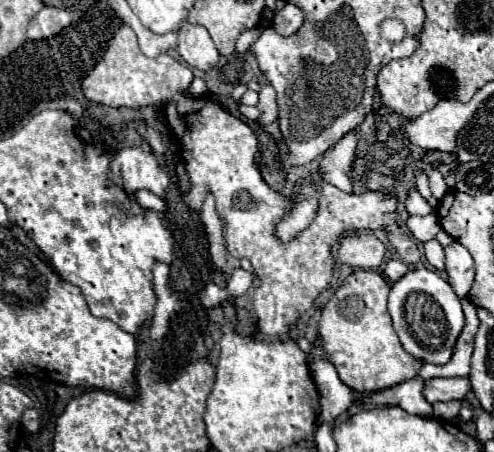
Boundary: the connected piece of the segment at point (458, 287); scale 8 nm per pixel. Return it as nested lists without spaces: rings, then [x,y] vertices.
[[[458,241],[446,247],[446,273],[454,293],[464,299],[474,281],[474,261]]]

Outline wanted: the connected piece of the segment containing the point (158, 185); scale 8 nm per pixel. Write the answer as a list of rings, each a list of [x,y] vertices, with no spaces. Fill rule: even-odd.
[[[142,141],[140,147],[124,147],[116,151],[110,167],[112,181],[118,183],[126,193],[132,195],[140,189],[146,189],[160,199],[166,199],[170,175],[160,167],[146,141]]]

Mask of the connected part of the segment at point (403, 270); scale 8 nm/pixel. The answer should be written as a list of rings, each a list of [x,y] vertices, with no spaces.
[[[392,259],[392,261],[386,263],[384,273],[386,273],[386,277],[390,281],[398,281],[400,277],[404,277],[408,273],[408,265],[404,261],[400,261],[400,259]]]

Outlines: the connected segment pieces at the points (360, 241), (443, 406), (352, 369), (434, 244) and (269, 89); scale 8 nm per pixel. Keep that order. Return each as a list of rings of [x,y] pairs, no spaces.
[[[352,235],[344,237],[340,243],[340,261],[360,269],[376,269],[384,259],[386,247],[374,235]]]
[[[444,401],[444,403],[434,403],[434,415],[440,419],[454,419],[460,413],[460,401]]]
[[[354,271],[346,281],[334,291],[318,323],[320,345],[326,353],[326,359],[336,367],[342,383],[356,391],[382,391],[412,379],[422,369],[422,363],[414,363],[412,355],[402,351],[398,335],[390,323],[386,309],[386,299],[390,285],[376,271]]]
[[[436,239],[424,243],[424,257],[436,271],[444,271],[444,247]]]
[[[268,83],[262,87],[262,91],[258,93],[260,101],[258,101],[258,109],[260,109],[260,117],[258,123],[260,125],[270,125],[278,119],[278,105],[276,105],[276,91],[274,87]]]

